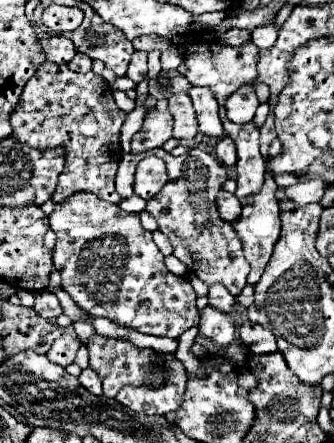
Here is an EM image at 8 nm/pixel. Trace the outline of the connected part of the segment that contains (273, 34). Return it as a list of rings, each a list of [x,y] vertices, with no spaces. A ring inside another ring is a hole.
[[[273,17],[267,25],[263,27],[255,27],[251,31],[251,41],[259,47],[259,49],[269,49],[271,43],[275,43],[277,35],[279,35],[279,27],[277,27],[277,17]]]

